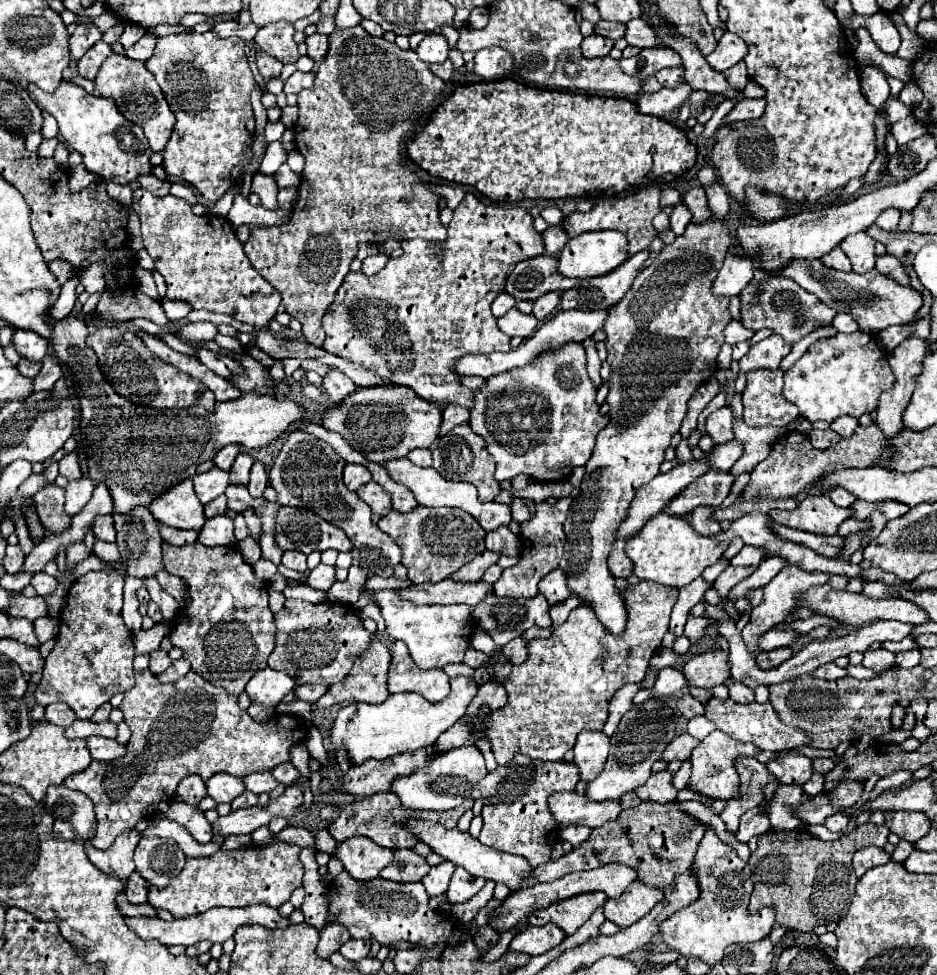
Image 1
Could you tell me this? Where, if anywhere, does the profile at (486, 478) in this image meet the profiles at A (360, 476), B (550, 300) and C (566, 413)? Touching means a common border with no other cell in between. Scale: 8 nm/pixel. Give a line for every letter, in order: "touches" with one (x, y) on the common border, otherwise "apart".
A: apart
B: apart
C: touches (486, 450)

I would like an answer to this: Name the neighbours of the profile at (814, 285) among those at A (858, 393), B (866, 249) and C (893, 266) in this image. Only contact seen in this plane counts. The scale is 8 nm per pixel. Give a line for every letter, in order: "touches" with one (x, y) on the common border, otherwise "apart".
A: touches (867, 332)
B: touches (862, 272)
C: touches (891, 278)

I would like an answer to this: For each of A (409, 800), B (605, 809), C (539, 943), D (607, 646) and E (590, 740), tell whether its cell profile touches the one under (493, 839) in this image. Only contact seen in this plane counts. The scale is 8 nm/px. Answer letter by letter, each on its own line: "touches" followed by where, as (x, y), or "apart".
A: touches (478, 785)
B: touches (548, 807)
C: apart
D: touches (530, 758)
E: touches (577, 769)

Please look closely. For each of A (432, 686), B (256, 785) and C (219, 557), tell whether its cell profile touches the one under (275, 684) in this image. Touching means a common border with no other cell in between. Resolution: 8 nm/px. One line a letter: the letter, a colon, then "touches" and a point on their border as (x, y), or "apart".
A: apart
B: apart
C: touches (252, 676)

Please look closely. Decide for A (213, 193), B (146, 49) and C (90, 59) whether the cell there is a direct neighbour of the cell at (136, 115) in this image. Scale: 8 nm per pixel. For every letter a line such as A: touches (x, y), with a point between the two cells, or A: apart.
A: touches (166, 102)
B: touches (133, 58)
C: touches (101, 64)

